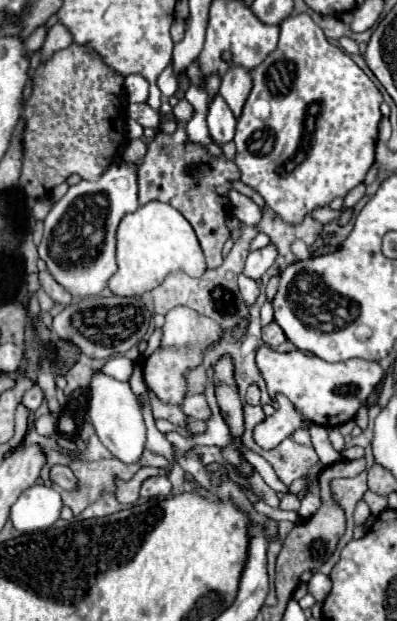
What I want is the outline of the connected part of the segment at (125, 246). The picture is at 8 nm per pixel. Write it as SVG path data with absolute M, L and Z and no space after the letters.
M147 202L139 210L125 214L117 228L117 266L119 270L109 278L111 292L117 296L139 296L159 286L165 280L165 276L175 270L181 270L193 278L199 278L205 272L205 258L191 224L185 220L185 216L179 210L175 210L171 204Z

